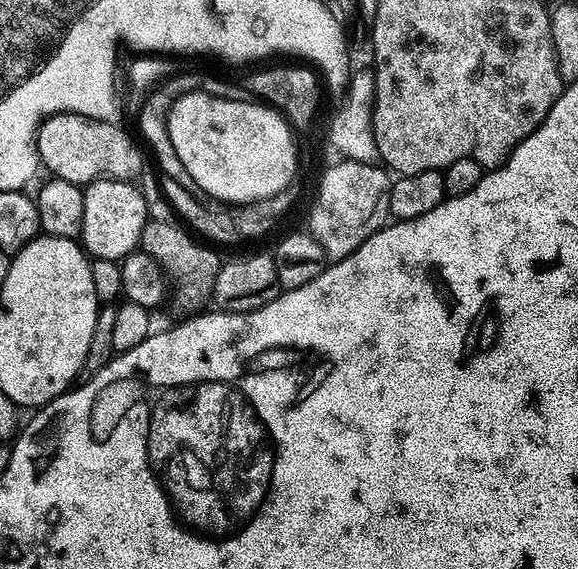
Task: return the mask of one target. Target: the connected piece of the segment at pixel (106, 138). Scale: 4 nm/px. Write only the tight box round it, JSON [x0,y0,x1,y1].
[35,114,144,187]

